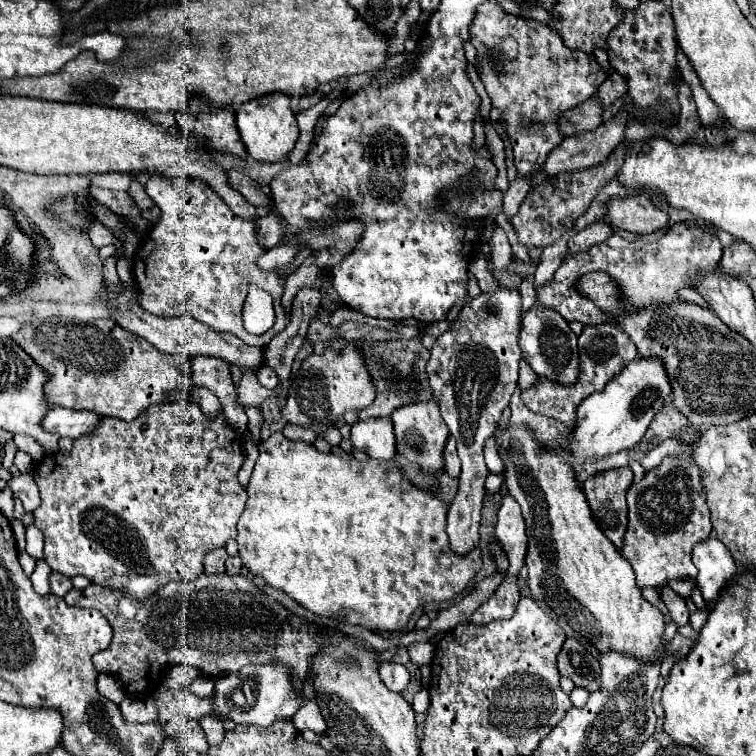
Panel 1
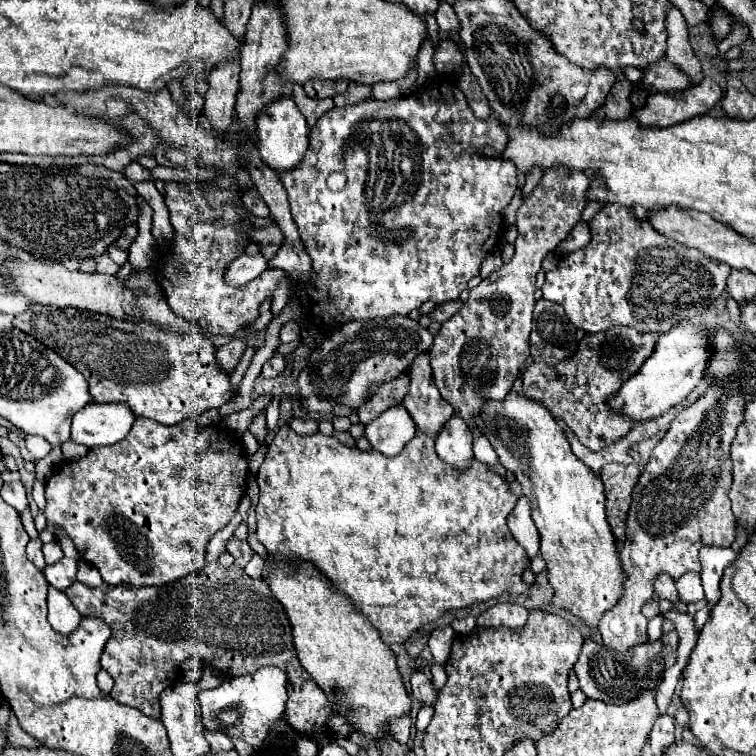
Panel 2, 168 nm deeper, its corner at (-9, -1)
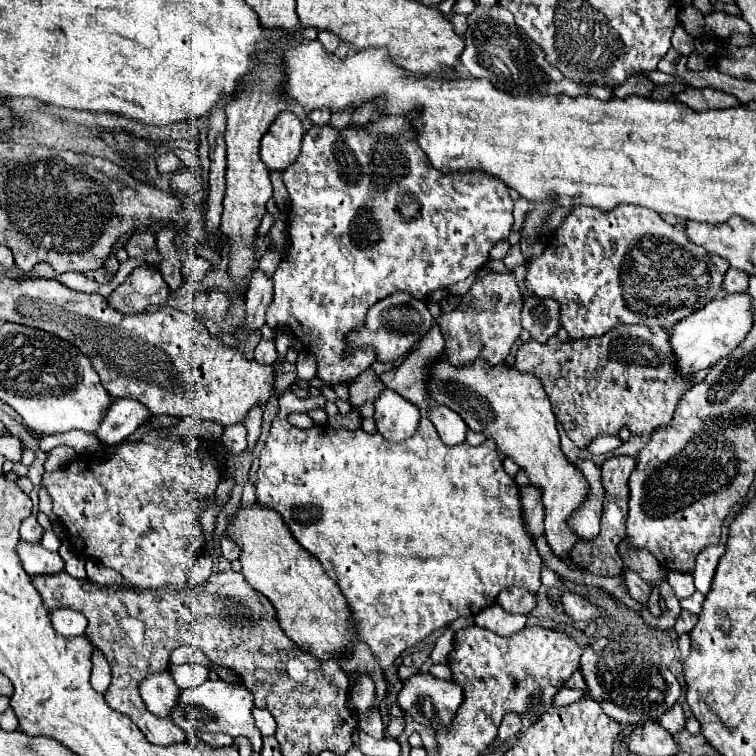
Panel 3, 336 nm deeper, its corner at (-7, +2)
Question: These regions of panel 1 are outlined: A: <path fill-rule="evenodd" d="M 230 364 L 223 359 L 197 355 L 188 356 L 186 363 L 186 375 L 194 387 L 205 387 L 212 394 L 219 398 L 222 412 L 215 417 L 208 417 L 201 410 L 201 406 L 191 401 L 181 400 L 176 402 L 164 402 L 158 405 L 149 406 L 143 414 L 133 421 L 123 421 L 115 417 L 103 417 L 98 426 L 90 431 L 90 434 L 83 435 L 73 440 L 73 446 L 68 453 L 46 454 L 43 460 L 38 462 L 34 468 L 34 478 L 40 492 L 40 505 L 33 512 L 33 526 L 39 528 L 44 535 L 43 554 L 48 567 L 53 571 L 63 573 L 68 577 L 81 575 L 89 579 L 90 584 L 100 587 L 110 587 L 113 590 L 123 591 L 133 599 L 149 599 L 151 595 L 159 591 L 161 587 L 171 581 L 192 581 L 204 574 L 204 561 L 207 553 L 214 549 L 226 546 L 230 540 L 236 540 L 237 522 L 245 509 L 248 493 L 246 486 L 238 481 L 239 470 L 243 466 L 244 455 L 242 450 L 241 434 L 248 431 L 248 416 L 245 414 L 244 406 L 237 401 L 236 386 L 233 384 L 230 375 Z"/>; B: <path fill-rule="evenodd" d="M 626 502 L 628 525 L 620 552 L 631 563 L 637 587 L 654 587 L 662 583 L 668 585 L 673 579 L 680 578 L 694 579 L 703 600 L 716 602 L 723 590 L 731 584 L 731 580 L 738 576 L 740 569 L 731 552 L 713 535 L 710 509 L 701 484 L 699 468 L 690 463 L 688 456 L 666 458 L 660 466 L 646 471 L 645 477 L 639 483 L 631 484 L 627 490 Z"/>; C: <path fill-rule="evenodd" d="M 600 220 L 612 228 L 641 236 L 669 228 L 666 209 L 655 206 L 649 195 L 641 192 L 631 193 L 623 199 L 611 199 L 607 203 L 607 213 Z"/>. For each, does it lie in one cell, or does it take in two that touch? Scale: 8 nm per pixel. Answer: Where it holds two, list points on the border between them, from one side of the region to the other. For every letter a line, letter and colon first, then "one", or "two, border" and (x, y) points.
A: two, border (221, 413), (230, 424), (240, 435)
B: two, border (712, 535), (697, 542), (692, 548), (691, 562), (697, 569), (696, 579)
C: one

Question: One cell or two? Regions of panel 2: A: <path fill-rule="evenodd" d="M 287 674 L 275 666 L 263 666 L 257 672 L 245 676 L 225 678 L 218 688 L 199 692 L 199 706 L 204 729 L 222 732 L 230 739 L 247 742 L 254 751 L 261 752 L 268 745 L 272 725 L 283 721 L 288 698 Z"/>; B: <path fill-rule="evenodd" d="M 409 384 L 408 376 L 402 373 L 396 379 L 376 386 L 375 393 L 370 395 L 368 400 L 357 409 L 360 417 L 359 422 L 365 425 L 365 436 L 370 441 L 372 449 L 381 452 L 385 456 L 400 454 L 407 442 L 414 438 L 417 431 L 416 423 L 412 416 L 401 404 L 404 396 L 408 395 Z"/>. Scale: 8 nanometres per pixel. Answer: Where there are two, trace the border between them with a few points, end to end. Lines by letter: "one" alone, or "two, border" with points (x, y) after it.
A: one
B: two, border (400, 403), (387, 407), (365, 425)

